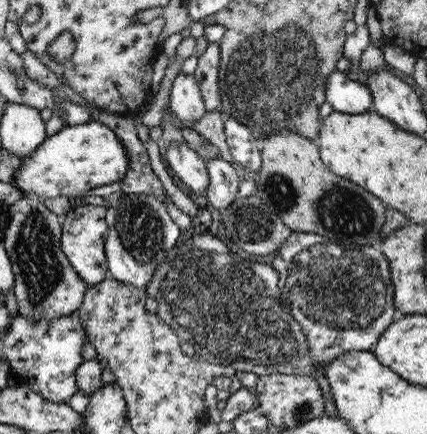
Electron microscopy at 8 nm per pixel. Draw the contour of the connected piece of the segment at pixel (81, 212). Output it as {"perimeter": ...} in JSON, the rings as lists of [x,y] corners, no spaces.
{"perimeter":[[[91,204],[72,206],[63,216],[63,221],[60,222],[59,246],[61,252],[68,263],[71,264],[73,271],[81,277],[87,286],[95,285],[108,276],[104,257],[104,243],[107,233],[107,224],[104,219],[105,212],[105,206]]]}

